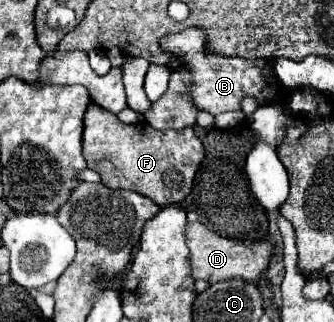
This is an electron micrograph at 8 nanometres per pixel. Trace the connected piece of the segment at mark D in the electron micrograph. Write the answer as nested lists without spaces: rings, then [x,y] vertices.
[[[193,222],[185,228],[187,246],[189,246],[189,264],[191,264],[191,276],[195,280],[205,280],[209,284],[229,280],[229,278],[243,278],[247,282],[257,282],[259,274],[269,266],[271,258],[271,242],[269,240],[235,240],[235,238],[223,238],[215,232],[211,232],[205,224]]]

